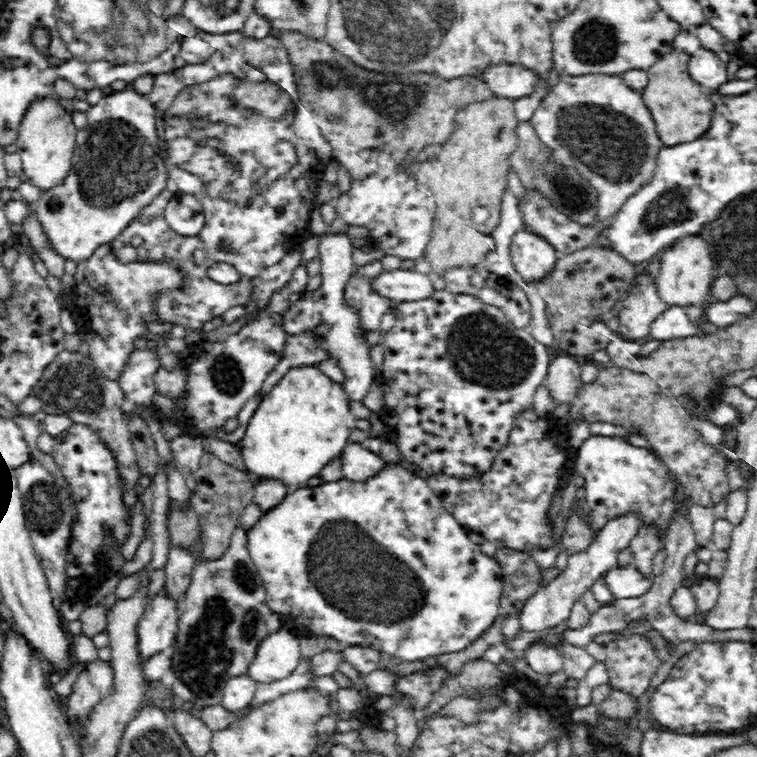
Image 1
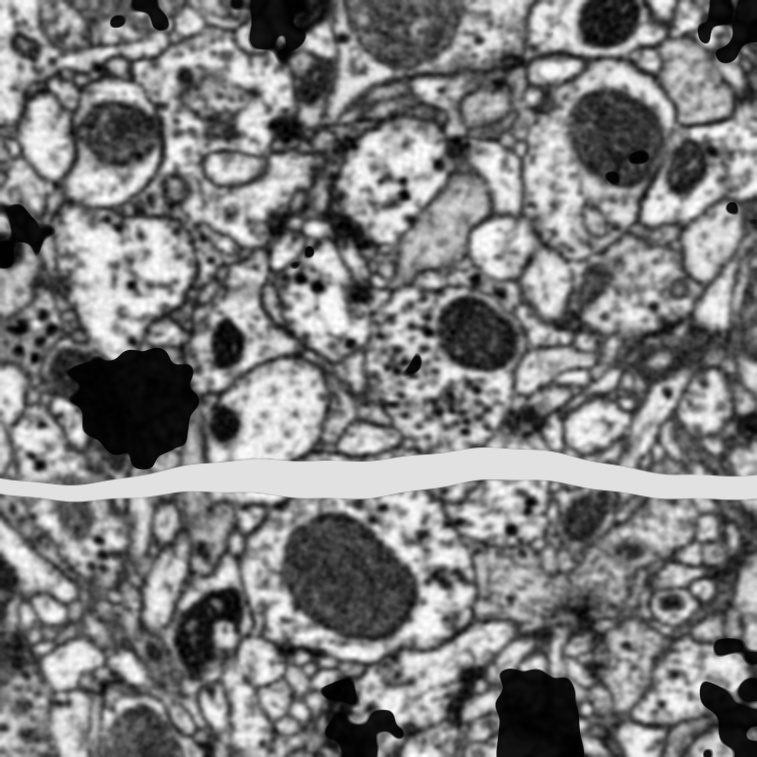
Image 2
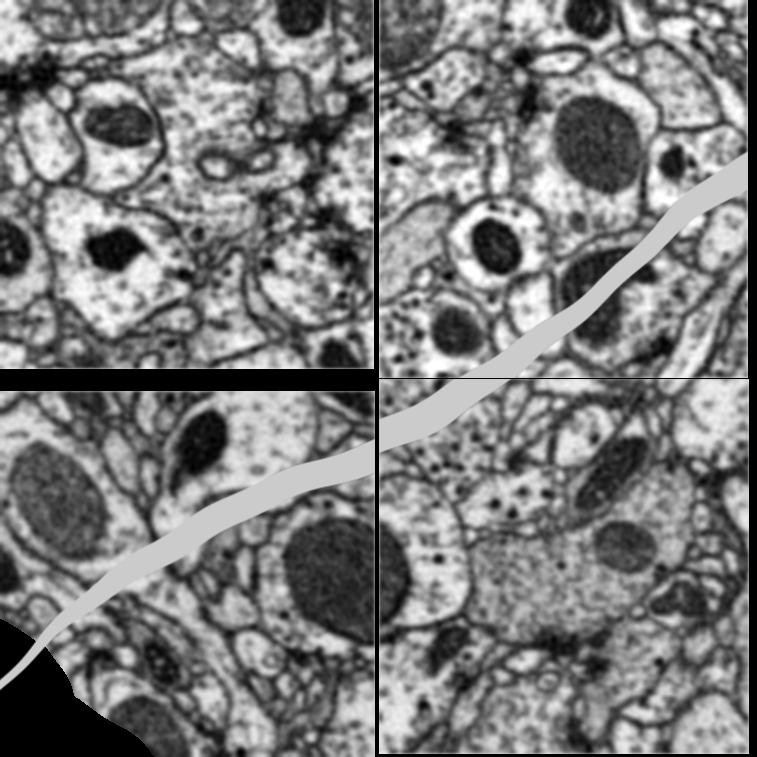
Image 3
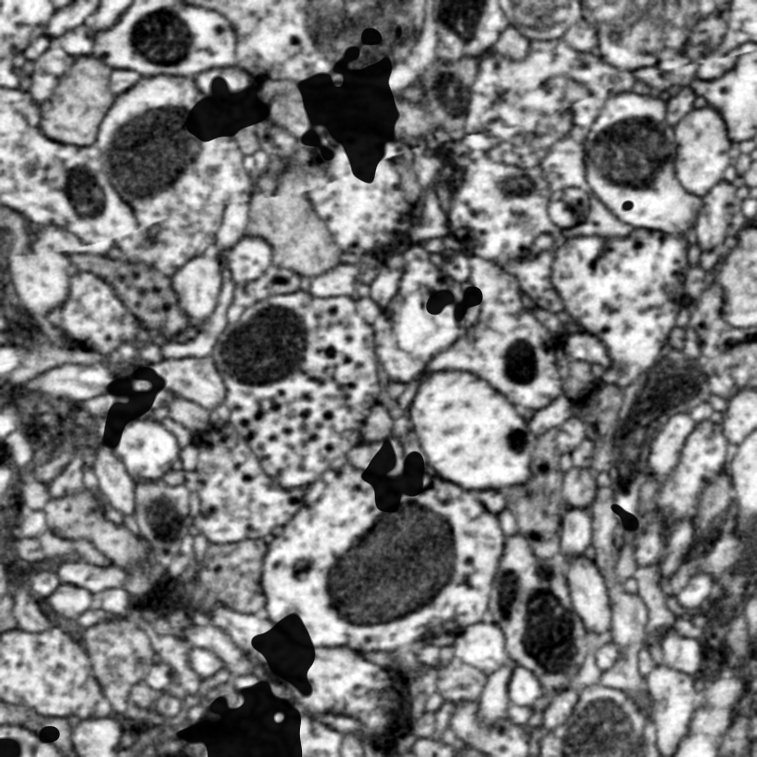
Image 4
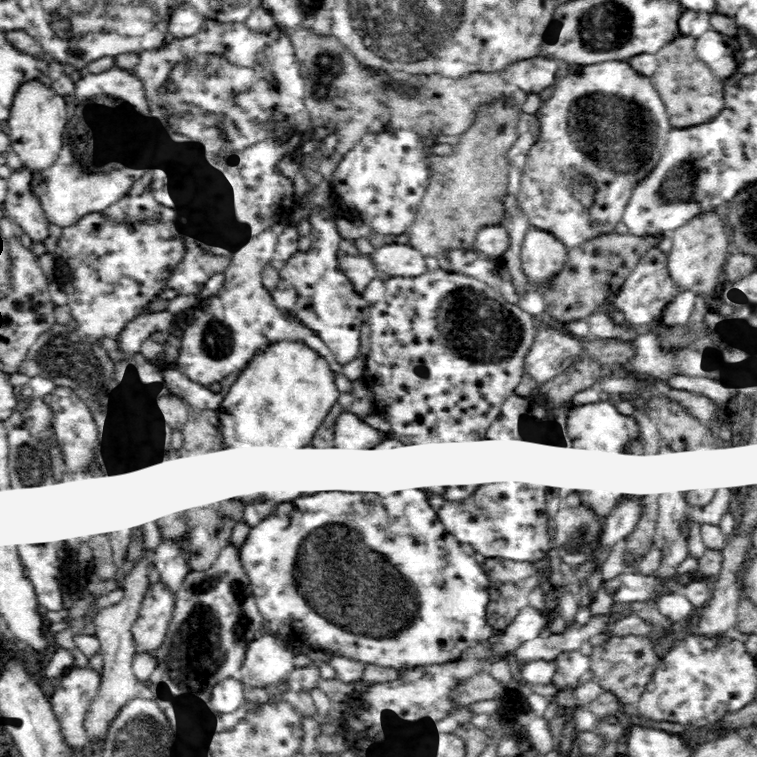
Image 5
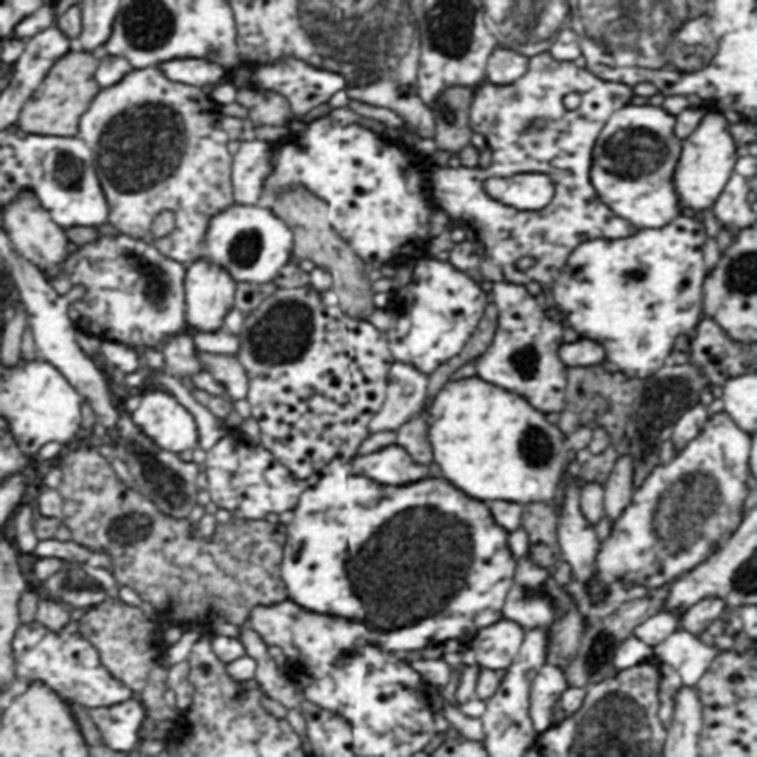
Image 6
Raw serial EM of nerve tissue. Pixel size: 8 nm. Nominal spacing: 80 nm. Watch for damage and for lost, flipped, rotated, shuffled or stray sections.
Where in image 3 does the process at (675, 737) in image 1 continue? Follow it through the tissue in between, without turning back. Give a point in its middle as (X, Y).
(634, 747)

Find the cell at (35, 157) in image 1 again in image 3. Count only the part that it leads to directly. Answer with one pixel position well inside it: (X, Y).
(53, 152)

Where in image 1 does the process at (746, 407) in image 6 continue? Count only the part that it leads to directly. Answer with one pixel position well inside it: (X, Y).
(2, 438)

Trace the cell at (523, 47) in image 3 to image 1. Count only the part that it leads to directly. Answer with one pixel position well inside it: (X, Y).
(613, 30)

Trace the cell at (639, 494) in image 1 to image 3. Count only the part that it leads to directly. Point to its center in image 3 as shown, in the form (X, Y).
(579, 438)

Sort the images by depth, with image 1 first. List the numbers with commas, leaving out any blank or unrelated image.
1, 5, 4, 2, 6, 3

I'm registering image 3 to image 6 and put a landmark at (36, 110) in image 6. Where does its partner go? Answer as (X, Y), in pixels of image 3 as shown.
(700, 102)

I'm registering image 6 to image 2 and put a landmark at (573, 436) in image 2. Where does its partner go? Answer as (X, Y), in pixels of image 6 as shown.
(183, 439)

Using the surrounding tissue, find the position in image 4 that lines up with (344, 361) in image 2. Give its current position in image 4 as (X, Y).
(399, 375)

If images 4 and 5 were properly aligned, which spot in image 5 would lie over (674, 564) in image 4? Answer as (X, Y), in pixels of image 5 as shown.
(71, 579)

